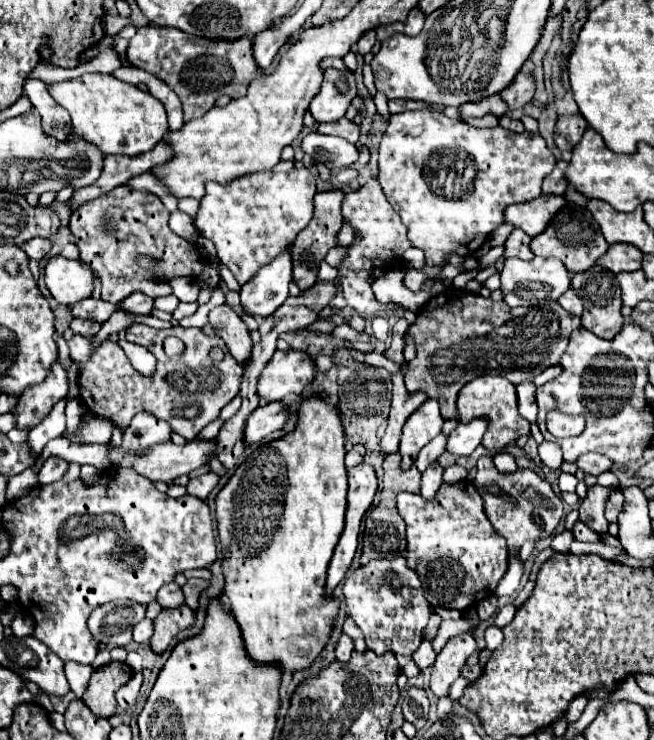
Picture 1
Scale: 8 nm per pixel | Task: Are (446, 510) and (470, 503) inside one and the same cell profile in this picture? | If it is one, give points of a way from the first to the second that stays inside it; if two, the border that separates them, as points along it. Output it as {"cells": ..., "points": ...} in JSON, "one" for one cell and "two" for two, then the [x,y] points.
{"cells":"one","points":[[455,493]]}

